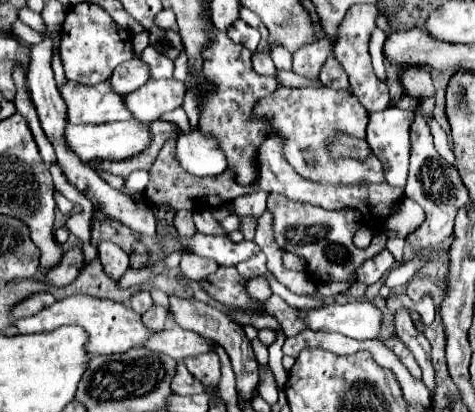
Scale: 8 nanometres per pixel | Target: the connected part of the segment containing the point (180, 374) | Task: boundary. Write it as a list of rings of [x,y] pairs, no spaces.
[[[179,363],[175,377],[171,381],[171,391],[177,395],[195,395],[195,393],[203,393],[203,385],[199,385],[199,381],[195,381],[195,377],[191,377],[187,367],[183,363]]]

